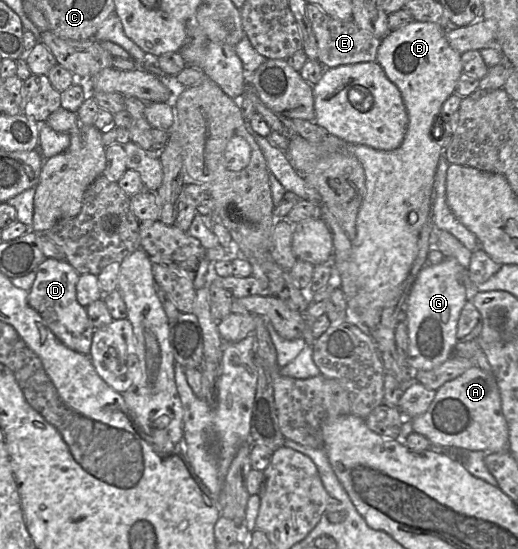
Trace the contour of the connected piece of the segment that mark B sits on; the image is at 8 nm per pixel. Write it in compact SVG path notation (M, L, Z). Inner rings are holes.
M413 22L391 31L382 39L377 62L388 79L400 90L408 115L408 127L402 144L391 151L381 151L361 144L349 144L348 151L361 163L365 173L365 196L356 219L356 236L351 241L352 255L358 269L358 322L364 329L372 330L380 324L381 314L390 295L407 278L418 253L421 229L432 210L432 192L442 147L437 142L434 120L440 118L444 102L455 93L463 67L461 55L448 43L446 29L431 22ZM410 212L417 214L417 221L410 224Z

